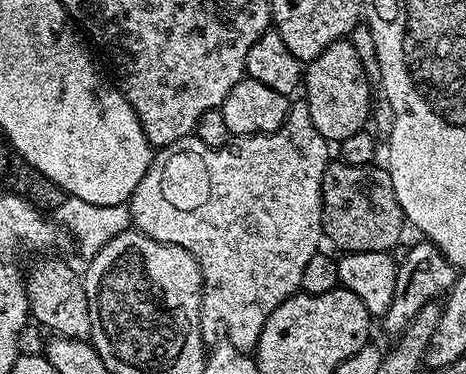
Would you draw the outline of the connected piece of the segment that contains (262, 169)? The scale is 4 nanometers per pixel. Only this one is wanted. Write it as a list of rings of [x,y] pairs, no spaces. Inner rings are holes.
[[[303,101],[293,102],[288,108],[288,116],[282,126],[269,135],[250,135],[247,137],[233,138],[225,147],[211,147],[202,145],[195,134],[182,137],[178,142],[171,143],[169,147],[161,147],[152,156],[150,169],[146,169],[146,177],[138,181],[138,189],[134,189],[132,198],[127,204],[128,212],[132,215],[131,226],[140,231],[146,237],[163,243],[177,243],[182,249],[186,249],[198,261],[200,272],[207,275],[207,298],[204,299],[204,334],[205,344],[212,345],[225,331],[227,342],[233,343],[239,351],[255,352],[256,342],[262,333],[262,325],[282,301],[286,301],[292,295],[300,291],[302,272],[311,257],[319,252],[319,243],[323,240],[323,227],[321,225],[322,209],[322,177],[328,168],[330,156],[328,156],[329,140],[314,129],[314,121],[310,121],[310,109]]]

